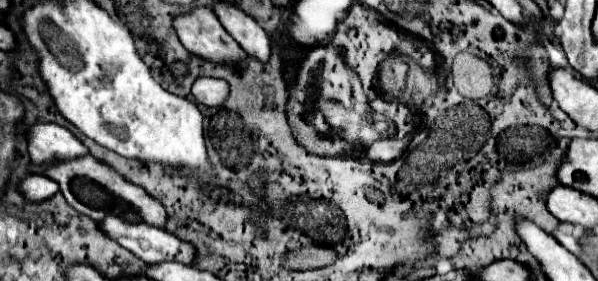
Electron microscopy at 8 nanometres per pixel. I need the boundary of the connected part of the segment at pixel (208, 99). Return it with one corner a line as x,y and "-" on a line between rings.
198,78
192,84
192,96
196,104
220,106
228,98
228,84
220,78

